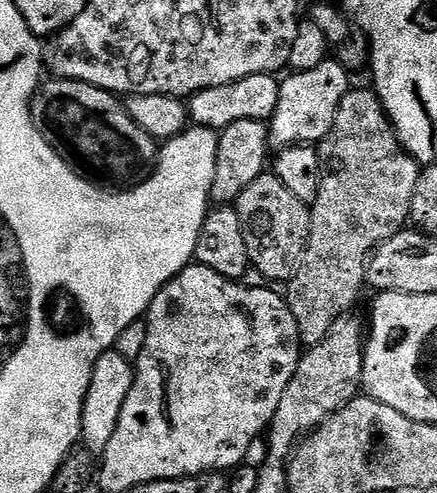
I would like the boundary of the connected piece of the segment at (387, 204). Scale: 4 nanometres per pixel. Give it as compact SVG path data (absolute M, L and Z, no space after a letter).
M352 88L351 92L345 95L345 99L341 99L341 107L337 107L337 119L333 123L333 127L329 131L329 135L324 141L318 142L319 166L323 172L323 178L319 181L319 190L317 191L317 199L314 205L310 206L311 210L311 234L307 240L307 250L303 252L303 258L299 261L299 268L295 270L295 274L285 285L285 300L289 311L293 311L293 319L297 319L297 327L299 335L304 346L310 347L321 343L321 339L325 339L334 323L339 317L344 316L348 312L347 309L359 297L359 292L365 289L367 280L367 258L371 256L372 251L381 243L385 243L389 239L393 239L393 235L397 235L408 224L411 216L411 200L413 199L413 191L417 188L417 179L421 172L421 166L418 161L411 158L403 149L403 144L397 139L395 128L391 126L391 121L387 117L387 112L383 109L383 104L379 101L379 96L370 88L359 89Z

